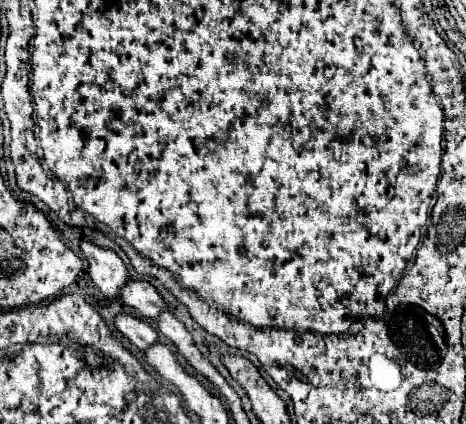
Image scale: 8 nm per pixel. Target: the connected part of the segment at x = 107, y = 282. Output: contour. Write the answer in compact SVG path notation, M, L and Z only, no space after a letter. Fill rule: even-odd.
M86 239L80 243L80 249L88 261L88 273L94 285L106 297L120 297L120 285L124 285L124 279L128 279L128 271L122 259L114 251L100 249Z

